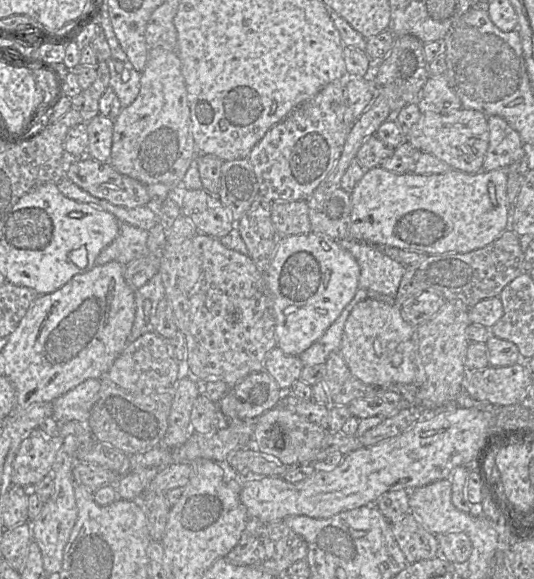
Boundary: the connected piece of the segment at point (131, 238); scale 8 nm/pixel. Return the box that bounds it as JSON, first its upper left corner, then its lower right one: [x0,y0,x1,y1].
[96,223,149,266]

